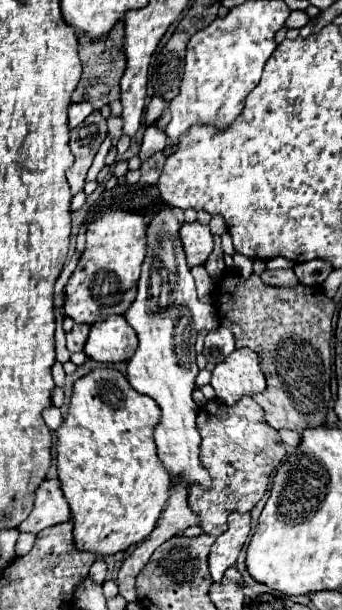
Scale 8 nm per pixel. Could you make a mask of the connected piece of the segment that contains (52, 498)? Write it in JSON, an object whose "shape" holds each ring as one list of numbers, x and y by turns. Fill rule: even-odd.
{"shape":[[45,479,37,489,31,515,17,529,21,533,39,533,41,529,63,523,69,517,69,505,61,493,59,479]]}

